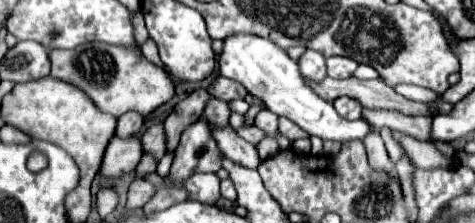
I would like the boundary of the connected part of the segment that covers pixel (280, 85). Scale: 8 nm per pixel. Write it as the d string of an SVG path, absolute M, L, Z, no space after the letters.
M236 34L226 38L224 52L220 54L220 74L224 78L240 82L248 94L258 98L268 110L278 116L290 118L296 122L304 132L310 136L318 136L322 140L336 140L336 142L350 142L350 140L364 140L366 132L370 130L364 120L344 120L338 116L334 106L322 100L310 86L304 84L298 64L288 58L288 54L274 46L274 42L266 38L258 38L252 34Z

